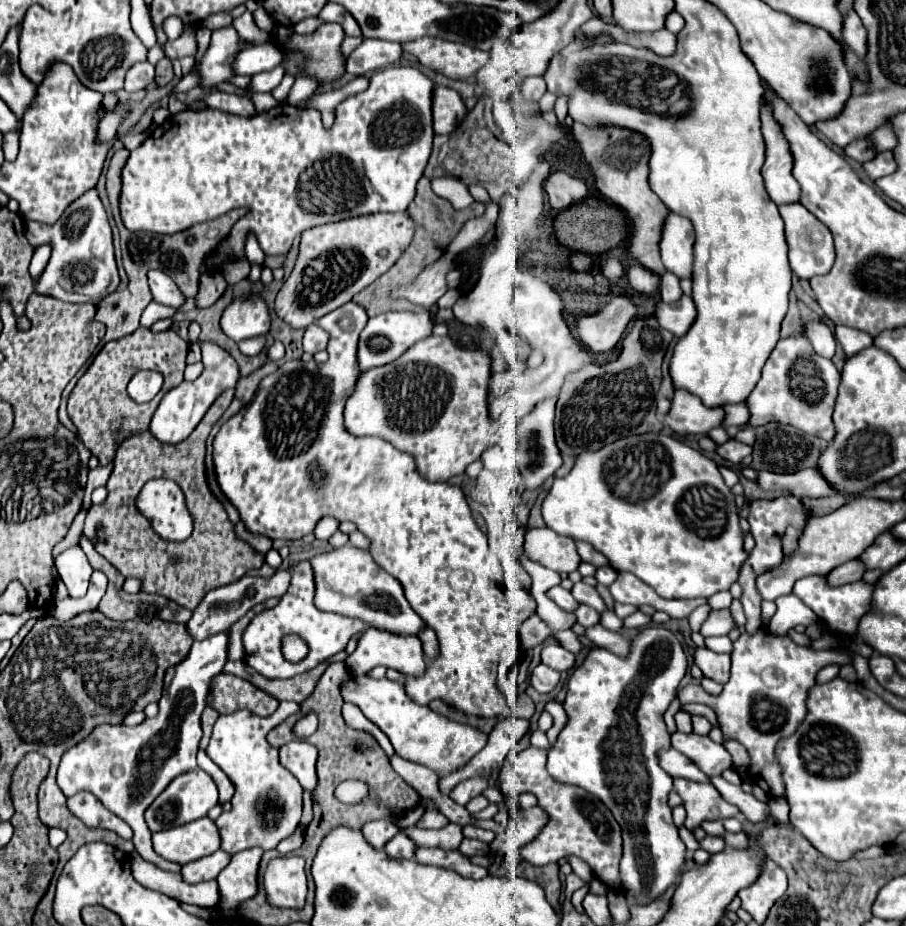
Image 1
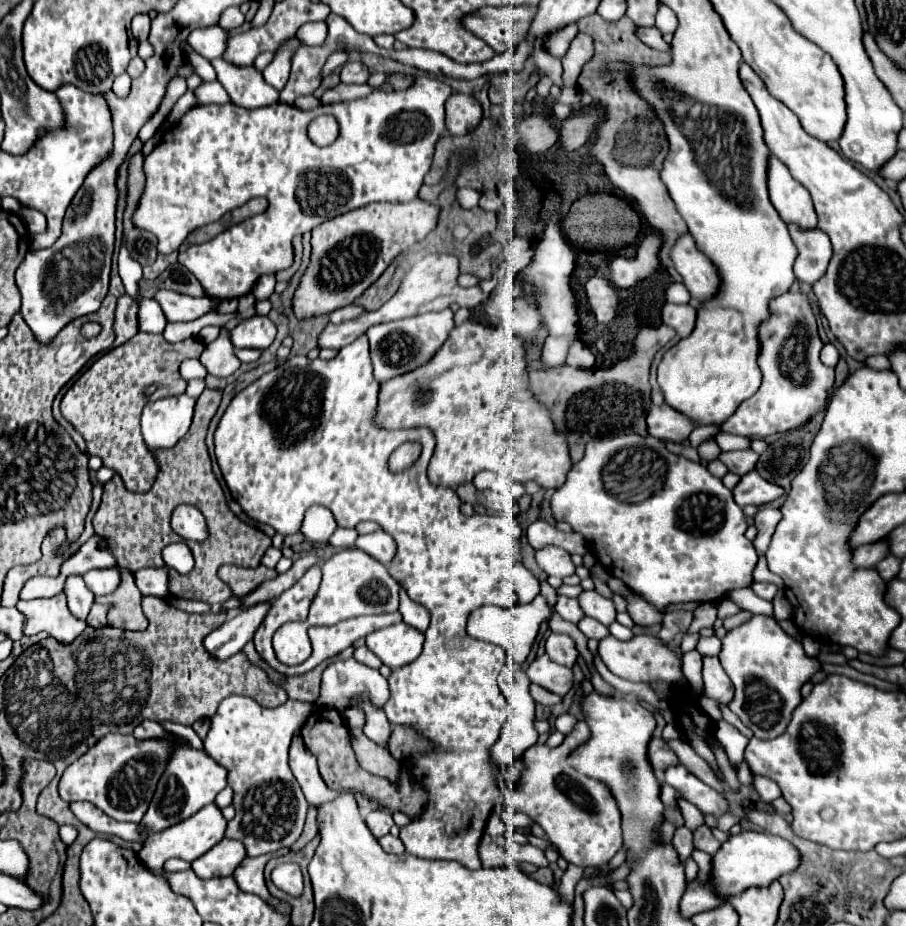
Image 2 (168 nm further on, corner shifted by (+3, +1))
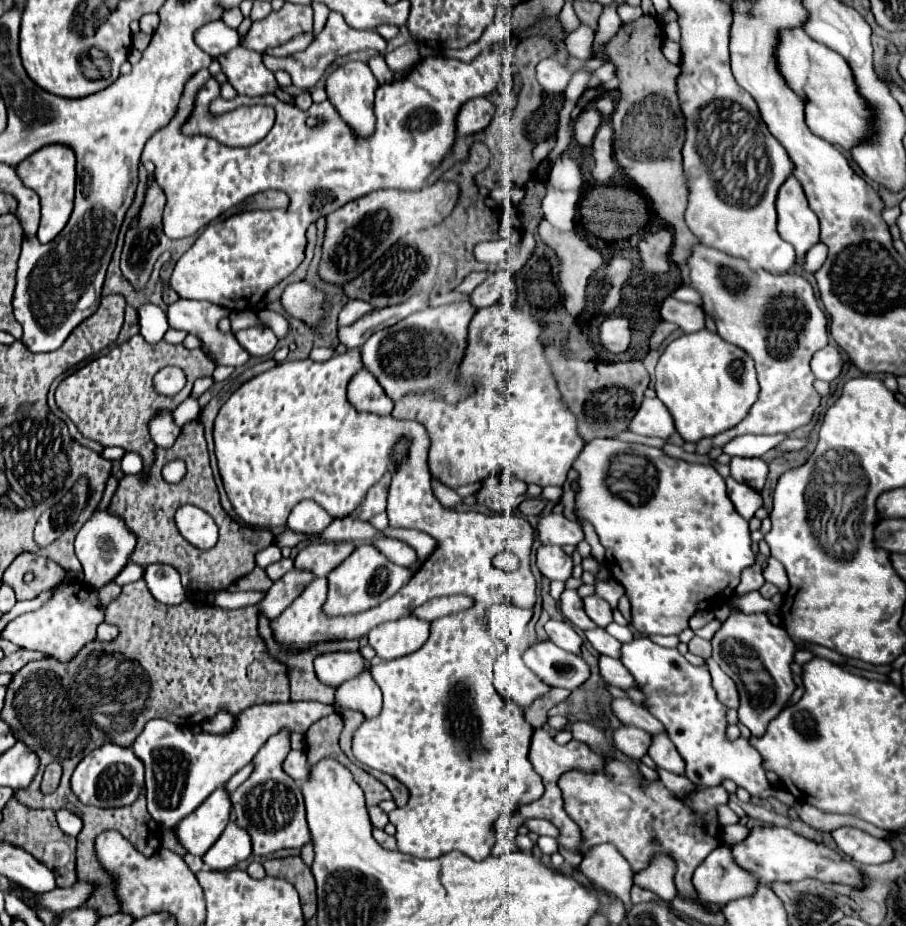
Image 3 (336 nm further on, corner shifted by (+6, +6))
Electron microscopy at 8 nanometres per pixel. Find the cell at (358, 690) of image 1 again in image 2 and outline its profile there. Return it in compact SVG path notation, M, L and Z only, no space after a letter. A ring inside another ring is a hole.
M348 658L348 660L338 660L334 664L330 664L324 674L322 674L322 692L318 698L318 706L320 708L336 708L338 712L342 712L344 708L348 708L350 704L356 702L372 702L374 706L384 706L390 698L390 690L388 690L388 680L374 668L368 668L366 664Z

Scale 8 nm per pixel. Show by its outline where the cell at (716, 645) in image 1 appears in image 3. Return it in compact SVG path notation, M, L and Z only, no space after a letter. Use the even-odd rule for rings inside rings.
M693 637L687 647L689 647L689 653L693 653L693 655L699 655L703 659L711 657L711 643L701 639L701 637Z

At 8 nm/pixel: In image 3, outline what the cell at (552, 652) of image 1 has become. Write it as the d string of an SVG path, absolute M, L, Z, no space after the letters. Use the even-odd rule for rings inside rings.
M551 619L547 625L545 625L545 631L549 635L549 639L561 647L561 649L567 649L569 653L575 653L579 655L579 649L581 649L581 637L577 635L577 631L573 629L573 625L569 625L567 621L555 621Z

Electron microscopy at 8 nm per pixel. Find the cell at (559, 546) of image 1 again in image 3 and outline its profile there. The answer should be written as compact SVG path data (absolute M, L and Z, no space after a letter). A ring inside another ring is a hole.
M543 545L537 549L537 567L551 581L567 581L573 573L571 557L557 545Z

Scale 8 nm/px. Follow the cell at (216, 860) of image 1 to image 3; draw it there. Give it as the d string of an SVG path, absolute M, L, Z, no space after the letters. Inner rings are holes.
M229 823L217 843L205 853L203 861L211 869L231 869L251 853L251 837L239 825Z

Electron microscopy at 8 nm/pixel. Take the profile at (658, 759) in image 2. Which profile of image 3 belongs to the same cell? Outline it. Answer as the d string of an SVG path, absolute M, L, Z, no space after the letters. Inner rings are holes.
M617 727L613 729L613 745L633 759L641 759L647 753L651 735L637 727Z

